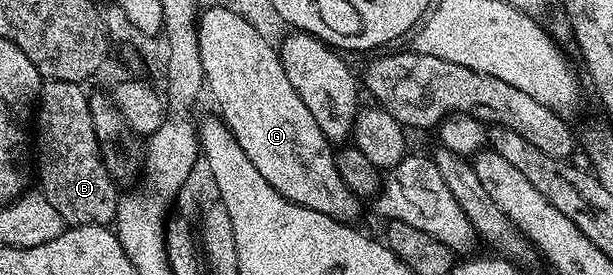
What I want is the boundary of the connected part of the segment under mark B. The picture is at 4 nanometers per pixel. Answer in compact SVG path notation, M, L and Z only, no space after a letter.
M44 80L39 90L39 99L37 102L37 116L33 121L33 153L39 156L39 185L38 188L45 195L45 199L49 199L49 203L53 203L53 208L57 211L57 215L61 215L64 224L68 226L85 226L85 225L104 225L114 222L115 212L117 211L119 197L115 189L117 189L116 182L111 180L107 173L105 163L99 154L99 144L97 143L97 135L93 131L93 119L89 111L89 93L88 90L83 90L84 86L77 81L49 81Z

